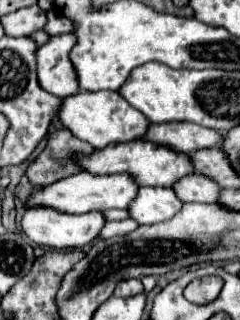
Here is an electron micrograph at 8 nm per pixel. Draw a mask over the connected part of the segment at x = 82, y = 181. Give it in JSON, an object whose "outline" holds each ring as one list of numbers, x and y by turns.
{"outline":[[80,171,70,175,62,181,46,185,46,189,36,189,28,205,50,205,54,209,62,209,64,213,88,213,88,211,106,211,106,209,128,209,132,199,138,195,138,183,130,173,116,173,116,175,92,175]]}

